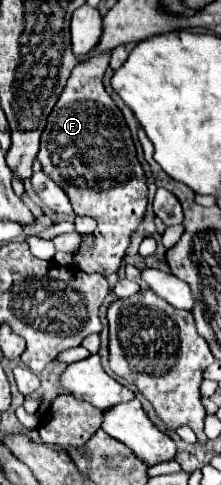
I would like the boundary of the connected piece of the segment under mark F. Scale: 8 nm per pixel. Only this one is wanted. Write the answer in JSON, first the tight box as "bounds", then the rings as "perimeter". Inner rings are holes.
{"bounds":[36,53,148,277],"perimeter":[[[110,53],[96,55],[84,63],[78,63],[68,77],[68,83],[64,91],[60,93],[50,117],[48,125],[40,139],[40,151],[36,155],[36,161],[42,165],[42,171],[68,195],[74,213],[76,215],[90,215],[98,221],[98,227],[94,231],[96,243],[88,251],[86,257],[74,257],[74,265],[80,267],[84,273],[100,273],[104,277],[118,271],[126,249],[130,247],[132,233],[138,229],[138,225],[144,221],[146,205],[148,205],[148,185],[144,169],[136,157],[134,141],[130,135],[130,129],[124,121],[124,115],[116,107],[116,103],[110,99],[102,85],[104,71],[108,67]]]}

